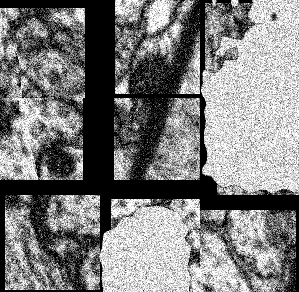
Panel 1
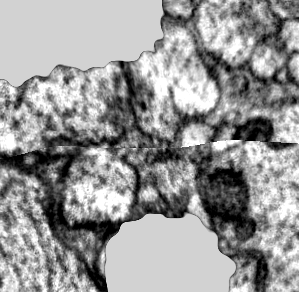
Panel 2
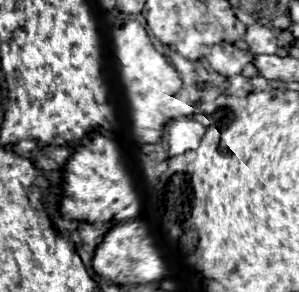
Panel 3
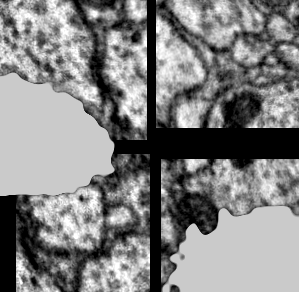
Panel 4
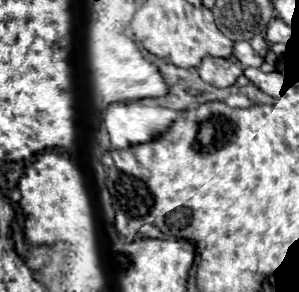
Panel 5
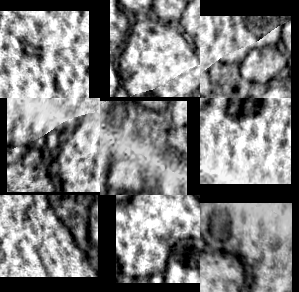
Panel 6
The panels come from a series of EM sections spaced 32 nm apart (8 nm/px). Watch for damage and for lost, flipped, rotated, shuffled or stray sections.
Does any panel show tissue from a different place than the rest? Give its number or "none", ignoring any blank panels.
none

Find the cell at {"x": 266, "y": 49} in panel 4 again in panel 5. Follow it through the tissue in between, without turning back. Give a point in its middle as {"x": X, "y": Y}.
{"x": 219, "y": 73}

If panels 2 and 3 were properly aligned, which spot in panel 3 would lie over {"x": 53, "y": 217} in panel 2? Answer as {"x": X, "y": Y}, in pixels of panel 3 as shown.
{"x": 43, "y": 206}

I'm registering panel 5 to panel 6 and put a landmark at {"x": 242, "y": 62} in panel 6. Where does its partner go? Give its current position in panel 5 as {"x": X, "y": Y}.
{"x": 199, "y": 67}

